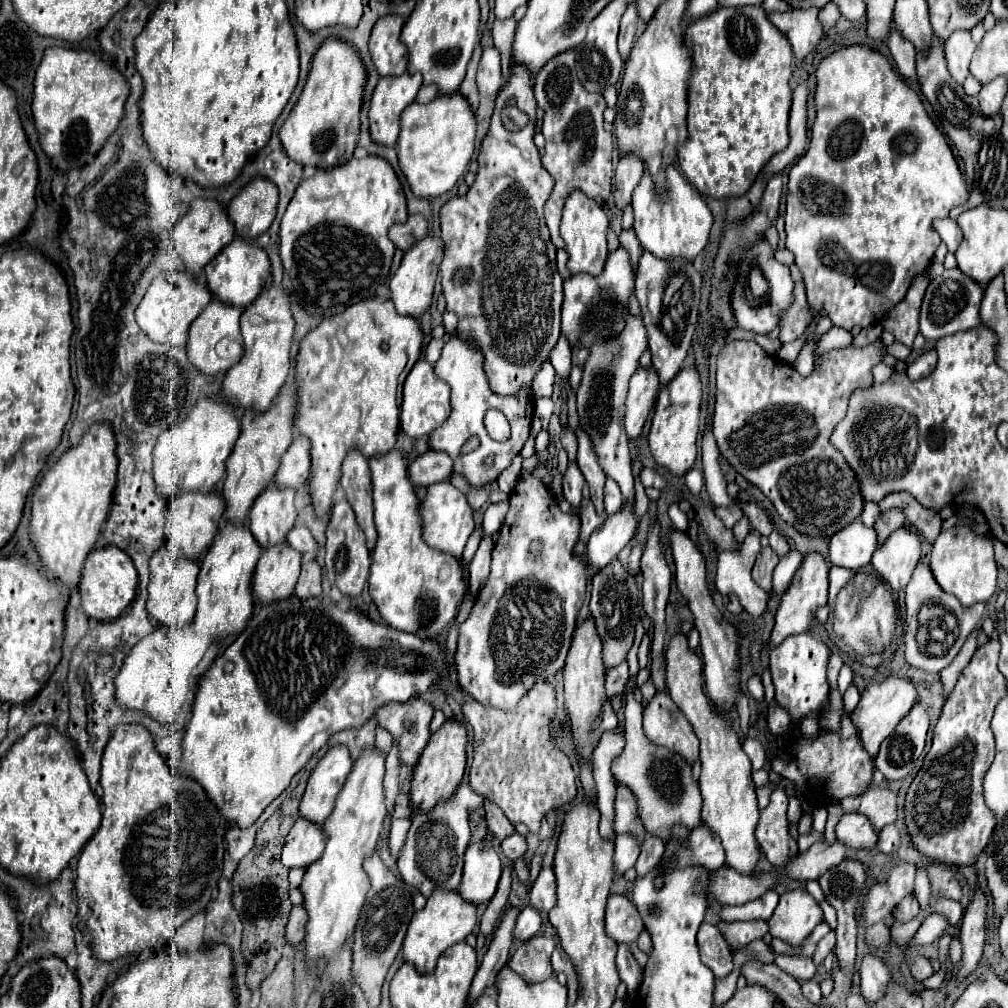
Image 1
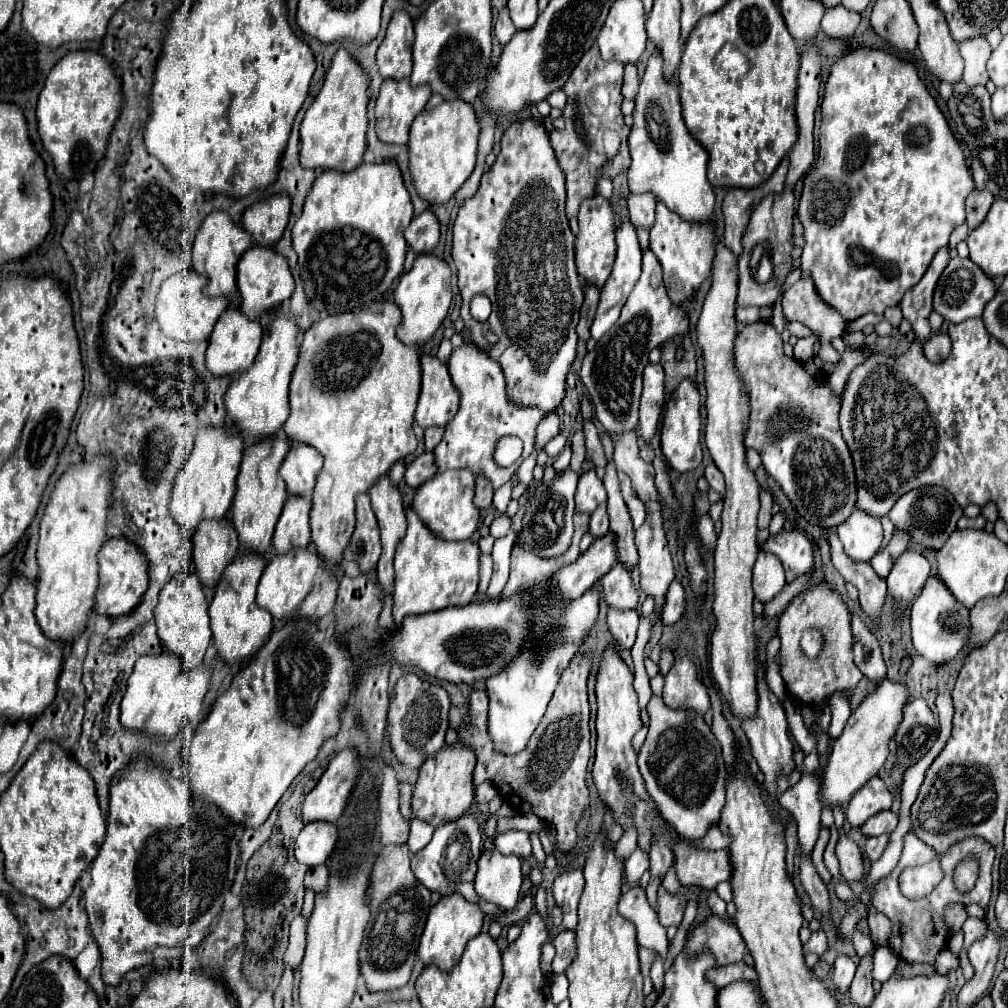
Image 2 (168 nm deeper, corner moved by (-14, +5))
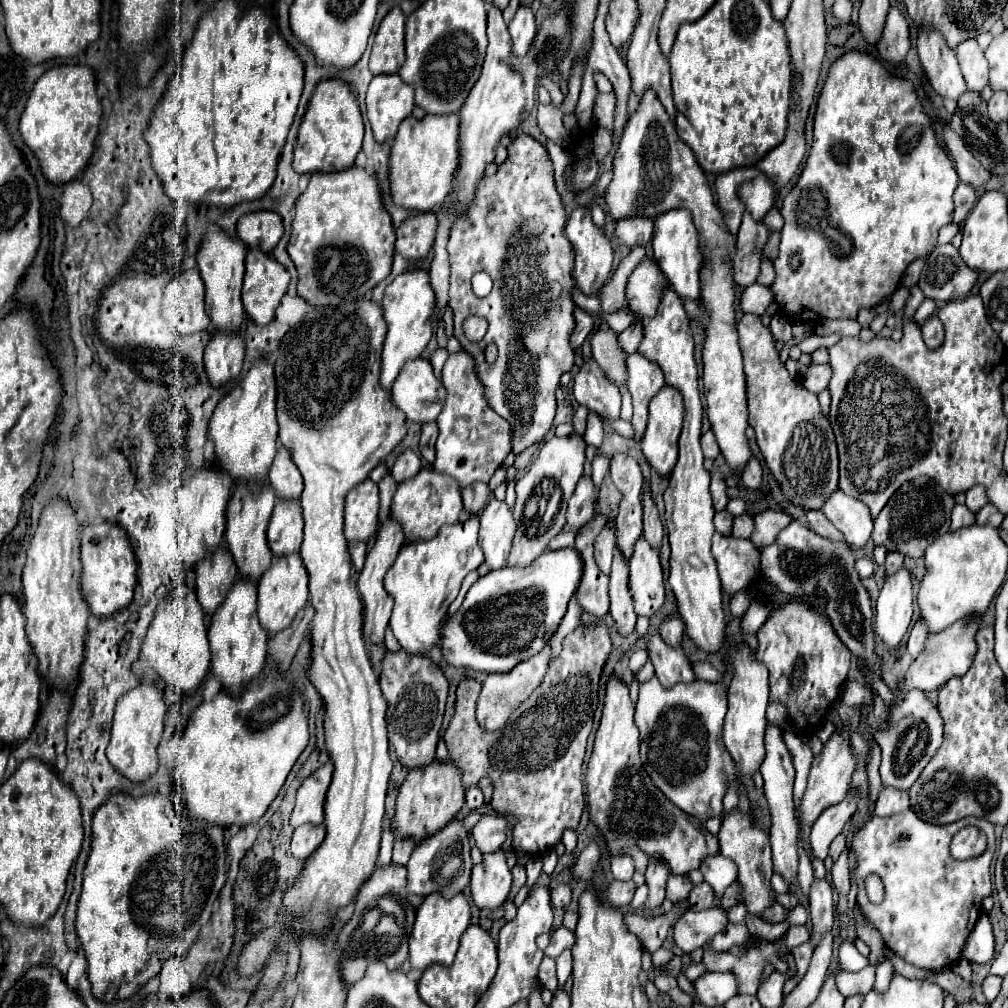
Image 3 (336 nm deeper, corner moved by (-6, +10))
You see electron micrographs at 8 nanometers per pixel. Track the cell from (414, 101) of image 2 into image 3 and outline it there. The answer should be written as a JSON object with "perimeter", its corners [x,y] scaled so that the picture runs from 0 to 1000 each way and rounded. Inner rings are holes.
{"perimeter":[[[378,73],[368,79],[362,103],[374,141],[392,137],[398,119],[408,115],[412,107],[410,95],[410,85],[402,83],[396,73]]]}

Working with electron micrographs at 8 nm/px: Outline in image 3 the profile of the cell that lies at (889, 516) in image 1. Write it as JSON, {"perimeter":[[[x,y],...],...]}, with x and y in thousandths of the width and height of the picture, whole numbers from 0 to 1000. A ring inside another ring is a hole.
{"perimeter":[[[882,548],[878,552],[878,567],[880,569],[890,567],[894,562],[896,562],[896,550],[894,548]]]}

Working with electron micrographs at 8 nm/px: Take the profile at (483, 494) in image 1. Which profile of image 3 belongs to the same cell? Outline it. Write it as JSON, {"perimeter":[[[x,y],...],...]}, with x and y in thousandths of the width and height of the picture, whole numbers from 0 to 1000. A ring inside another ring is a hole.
{"perimeter":[[[469,480],[457,486],[459,504],[465,508],[477,508],[485,496],[485,482],[483,480]]]}

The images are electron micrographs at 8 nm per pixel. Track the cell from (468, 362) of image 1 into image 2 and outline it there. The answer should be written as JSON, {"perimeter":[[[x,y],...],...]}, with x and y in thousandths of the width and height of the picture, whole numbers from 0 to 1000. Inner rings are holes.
{"perimeter":[[[459,342],[451,346],[443,362],[445,362],[449,384],[455,388],[457,402],[451,416],[441,424],[439,438],[432,445],[434,465],[436,467],[465,465],[471,473],[475,471],[483,473],[489,485],[495,485],[511,471],[515,461],[529,447],[531,424],[539,416],[539,410],[533,404],[517,404],[517,402],[507,400],[501,392],[501,374],[499,374],[497,362],[493,358],[487,358],[487,354],[483,354],[483,350],[473,346],[471,342]],[[501,432],[511,432],[519,438],[517,455],[513,455],[505,463],[497,463],[489,457],[491,441]]]}

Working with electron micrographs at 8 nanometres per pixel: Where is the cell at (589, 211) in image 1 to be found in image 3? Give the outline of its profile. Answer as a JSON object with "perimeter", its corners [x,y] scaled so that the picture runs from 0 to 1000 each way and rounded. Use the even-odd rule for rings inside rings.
{"perimeter":[[[572,204],[561,224],[561,232],[564,236],[564,240],[570,246],[570,266],[568,266],[568,276],[572,286],[578,292],[590,292],[594,290],[594,286],[604,278],[606,272],[606,260],[608,260],[608,248],[606,248],[606,240],[602,236],[602,232],[598,230],[598,226],[594,226],[588,218],[586,218],[586,210],[580,204]]]}

